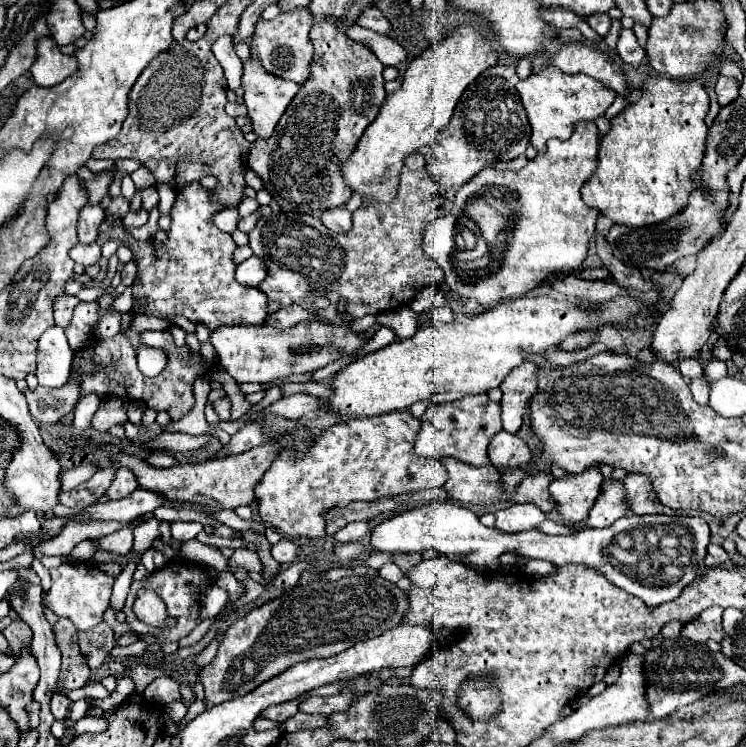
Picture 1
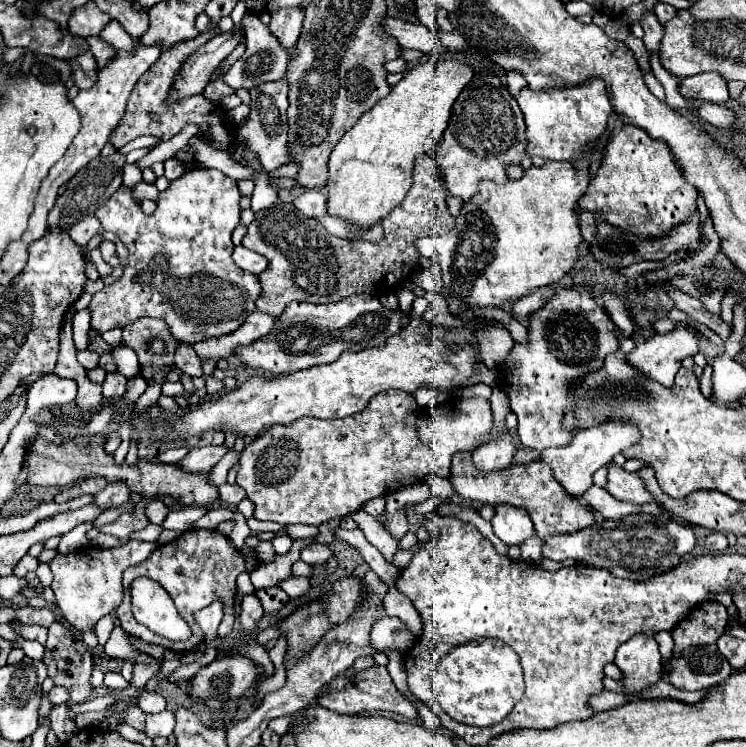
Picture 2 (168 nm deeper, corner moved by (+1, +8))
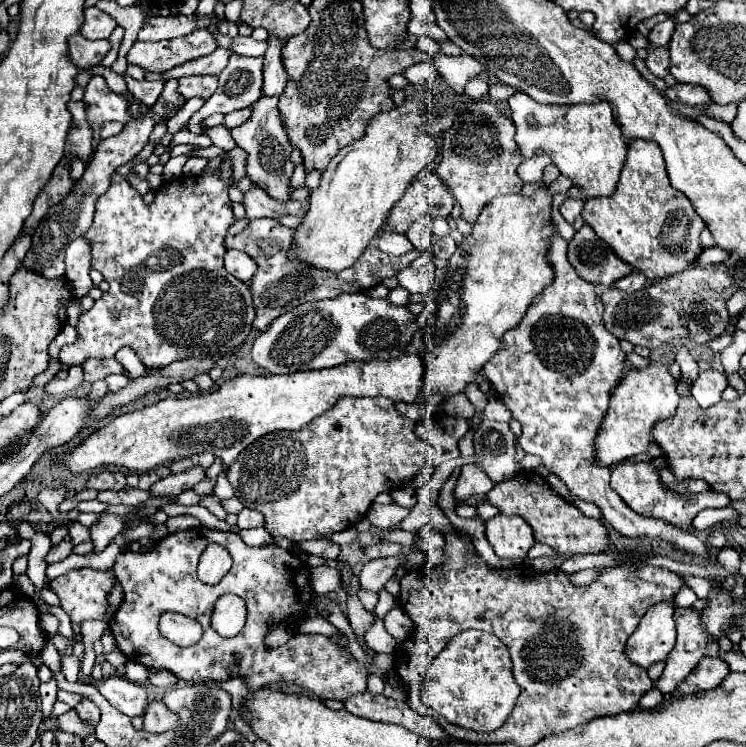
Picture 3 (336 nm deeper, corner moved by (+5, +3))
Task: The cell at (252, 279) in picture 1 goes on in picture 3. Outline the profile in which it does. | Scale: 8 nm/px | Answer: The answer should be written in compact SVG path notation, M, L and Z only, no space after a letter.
M228 249L226 251L226 255L224 255L224 267L234 277L238 277L244 283L248 283L252 279L252 275L256 273L256 263L252 261L252 257L248 257L246 253L236 251L236 249Z

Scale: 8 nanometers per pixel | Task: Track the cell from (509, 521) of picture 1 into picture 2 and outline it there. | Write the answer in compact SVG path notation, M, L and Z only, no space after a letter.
M508 504L496 506L492 528L494 528L494 534L508 546L512 544L520 546L534 534L534 526L532 526L532 520L528 518L528 512Z

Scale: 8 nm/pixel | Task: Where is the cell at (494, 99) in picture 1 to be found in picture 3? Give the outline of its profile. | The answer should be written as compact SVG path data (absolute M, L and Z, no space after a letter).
M486 99L470 101L462 103L462 109L458 113L450 109L450 115L454 115L454 125L444 133L442 159L436 167L436 173L460 203L462 219L474 223L480 215L480 209L496 195L520 193L524 183L518 177L516 169L524 157L518 153L514 143L516 125L500 103Z

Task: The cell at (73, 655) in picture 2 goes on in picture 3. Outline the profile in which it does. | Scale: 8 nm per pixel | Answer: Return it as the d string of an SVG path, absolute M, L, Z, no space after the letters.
M84 697L84 699L76 705L76 711L78 711L78 715L80 715L82 719L90 721L90 725L96 725L98 719L100 719L100 711L98 711L98 707L96 707L88 697Z

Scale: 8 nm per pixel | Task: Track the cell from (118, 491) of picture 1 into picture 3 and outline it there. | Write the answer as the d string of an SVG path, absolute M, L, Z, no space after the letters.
M102 513L98 517L98 521L90 527L92 533L92 543L94 543L94 551L102 551L124 527L124 521L120 515L112 515L112 513Z

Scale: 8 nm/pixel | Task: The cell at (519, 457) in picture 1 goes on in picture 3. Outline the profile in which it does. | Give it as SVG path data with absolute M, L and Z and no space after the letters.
M474 463L464 465L456 483L456 499L464 501L472 495L486 495L492 489L492 479L488 479L486 471L480 471L480 467L476 467Z

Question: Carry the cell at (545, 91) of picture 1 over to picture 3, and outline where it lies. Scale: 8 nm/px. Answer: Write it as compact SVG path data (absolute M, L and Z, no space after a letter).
M516 93L508 99L512 121L516 123L516 145L524 157L544 151L562 175L570 177L574 185L582 187L584 195L602 197L612 195L626 159L628 143L614 121L612 107L606 101L582 105L540 105L526 93Z

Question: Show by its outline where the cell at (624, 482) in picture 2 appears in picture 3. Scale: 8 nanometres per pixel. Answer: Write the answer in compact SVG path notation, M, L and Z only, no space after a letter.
M638 461L638 463L618 463L612 469L612 489L640 515L644 517L654 517L654 519L662 519L670 525L676 525L680 529L692 529L692 519L696 517L698 511L706 509L706 507L728 507L730 499L728 495L716 493L716 491L704 491L704 493L674 493L670 489L666 489L660 483L658 477L658 469L654 469L650 463L646 461Z

